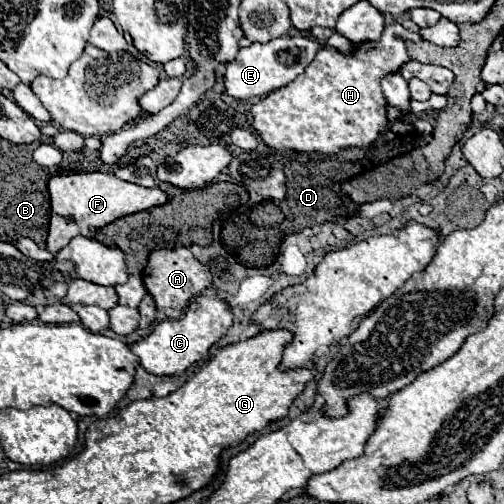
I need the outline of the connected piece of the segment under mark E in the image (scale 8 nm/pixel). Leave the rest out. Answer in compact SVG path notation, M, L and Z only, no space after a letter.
M280 36L266 44L250 44L248 48L240 48L238 58L226 64L224 74L224 92L236 100L248 100L256 96L266 96L288 82L292 82L304 68L314 60L320 44L310 36Z

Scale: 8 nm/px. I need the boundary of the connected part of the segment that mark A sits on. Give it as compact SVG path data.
M184 246L174 250L156 250L150 254L150 260L142 272L142 282L148 290L148 294L156 302L156 310L164 314L166 318L180 318L188 302L196 296L200 296L208 286L212 286L212 274L210 270L200 264L192 252Z

